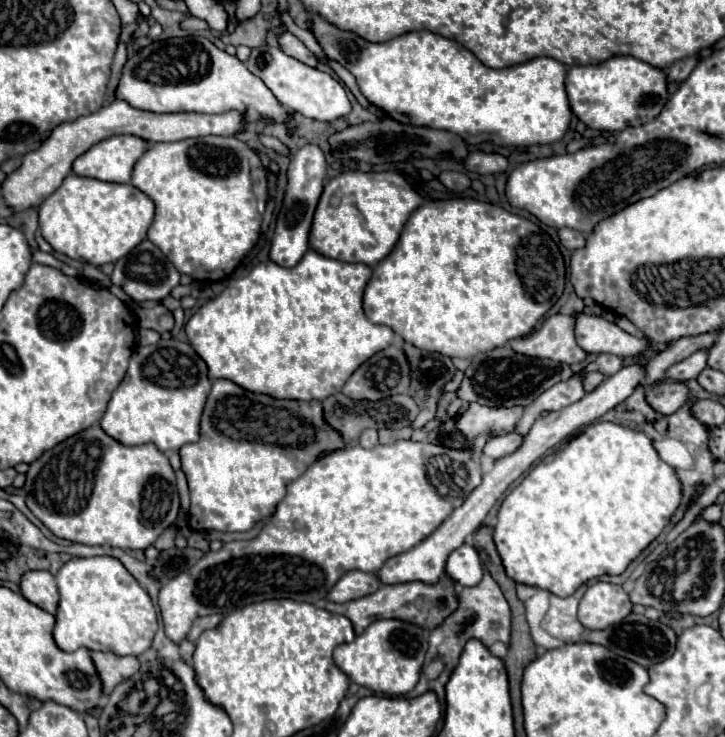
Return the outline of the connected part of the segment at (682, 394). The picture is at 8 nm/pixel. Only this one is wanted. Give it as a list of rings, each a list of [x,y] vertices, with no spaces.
[[[658,382],[650,390],[646,390],[646,402],[664,416],[674,414],[688,398],[690,398],[690,390],[686,388],[686,384]]]

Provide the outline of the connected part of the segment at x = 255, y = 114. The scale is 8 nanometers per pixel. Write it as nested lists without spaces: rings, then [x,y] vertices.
[[[204,36],[152,42],[132,54],[122,70],[116,96],[128,100],[128,104],[140,110],[150,112],[224,114],[228,110],[238,110],[248,124],[256,124],[258,120],[266,120],[266,124],[292,122],[292,112],[276,100],[268,86],[254,76],[244,62],[216,48]]]

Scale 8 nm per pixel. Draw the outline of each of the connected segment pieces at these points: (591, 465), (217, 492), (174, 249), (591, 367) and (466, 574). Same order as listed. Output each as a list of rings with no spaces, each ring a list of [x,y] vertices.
[[[596,422],[568,440],[554,456],[546,456],[506,496],[498,510],[494,542],[506,574],[514,582],[536,586],[556,596],[568,596],[588,580],[604,574],[622,574],[660,536],[676,514],[680,500],[682,486],[674,468],[658,456],[654,442],[646,434],[614,422]]]
[[[214,380],[204,414],[200,440],[196,444],[186,444],[180,448],[182,470],[186,472],[190,486],[190,528],[208,532],[246,532],[252,530],[256,522],[268,520],[276,504],[284,498],[288,482],[296,480],[312,462],[324,452],[334,452],[344,448],[346,440],[324,422],[322,402],[312,400],[278,400],[266,394],[256,394],[244,390],[232,380]]]
[[[234,136],[152,142],[134,166],[132,184],[156,204],[156,216],[148,230],[148,240],[164,250],[164,256],[180,274],[188,274],[198,282],[218,282],[230,276],[260,238],[262,218],[258,214],[258,192],[268,192],[266,172],[258,154]]]
[[[600,354],[594,362],[590,362],[584,370],[586,372],[594,372],[598,370],[600,374],[604,374],[606,378],[610,378],[612,374],[616,374],[618,370],[622,368],[622,360],[618,356],[612,356],[612,354]]]
[[[462,544],[460,548],[456,548],[448,558],[446,574],[460,586],[476,586],[484,574],[478,550],[472,544]]]

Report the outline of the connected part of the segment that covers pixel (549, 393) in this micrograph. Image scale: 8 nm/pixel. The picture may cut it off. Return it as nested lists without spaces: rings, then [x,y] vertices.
[[[574,374],[570,380],[566,382],[558,382],[556,386],[552,386],[550,390],[546,390],[544,394],[540,394],[526,410],[522,420],[516,426],[518,434],[526,434],[532,424],[536,422],[536,418],[540,418],[544,412],[554,412],[554,410],[562,410],[574,402],[578,402],[584,396],[584,386],[582,386],[582,376]]]

